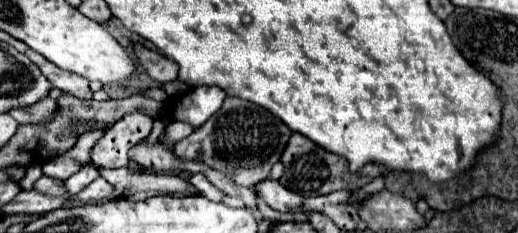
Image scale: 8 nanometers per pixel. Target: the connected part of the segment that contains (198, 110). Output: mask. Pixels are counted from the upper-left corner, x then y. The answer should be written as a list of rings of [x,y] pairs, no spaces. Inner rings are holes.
[[[198,86],[188,92],[188,110],[172,110],[174,120],[186,122],[190,126],[202,126],[226,98],[226,92],[218,86]]]

